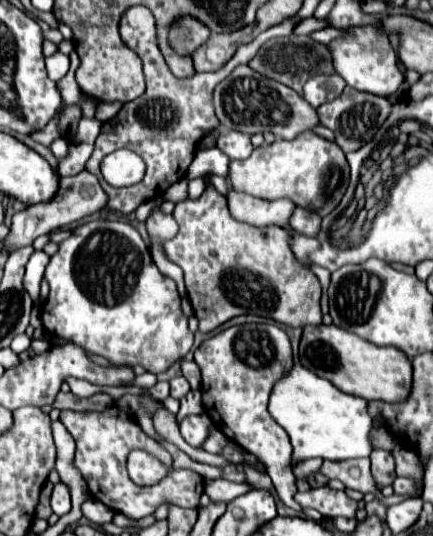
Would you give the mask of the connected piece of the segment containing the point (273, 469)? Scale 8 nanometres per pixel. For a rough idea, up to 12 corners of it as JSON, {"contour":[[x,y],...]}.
{"contour":[[240,324],[194,362],[214,426],[294,500],[292,444],[266,404],[292,366],[286,332]]}

